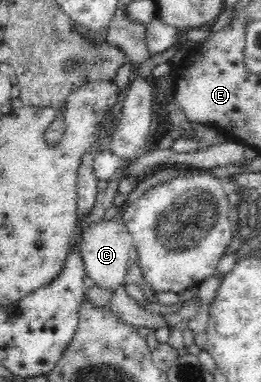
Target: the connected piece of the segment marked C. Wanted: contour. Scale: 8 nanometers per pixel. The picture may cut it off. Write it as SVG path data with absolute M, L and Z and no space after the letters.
M119 209L111 220L96 221L83 232L80 240L80 255L84 261L86 275L94 281L96 286L105 290L114 291L124 286L124 276L129 270L128 252L131 246L133 246L132 235L124 224L122 209Z

